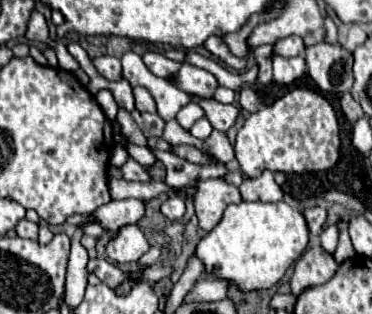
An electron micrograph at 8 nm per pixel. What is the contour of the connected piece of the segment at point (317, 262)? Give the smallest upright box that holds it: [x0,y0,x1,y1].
[290,247,338,297]

